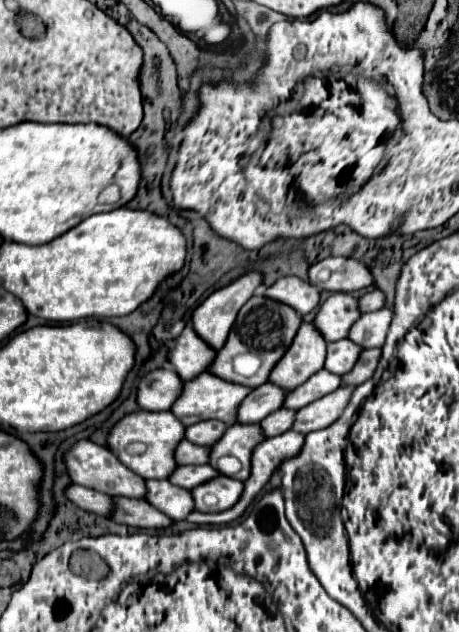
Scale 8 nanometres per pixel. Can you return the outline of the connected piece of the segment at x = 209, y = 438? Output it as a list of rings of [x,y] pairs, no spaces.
[[[204,420],[186,428],[186,438],[200,446],[212,446],[226,432],[226,424],[220,420]]]

